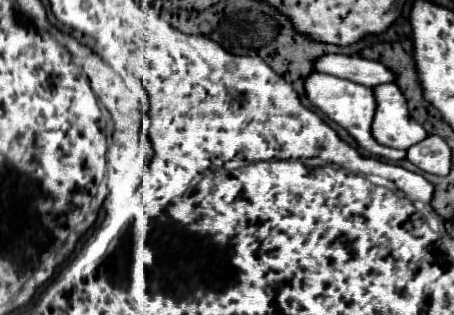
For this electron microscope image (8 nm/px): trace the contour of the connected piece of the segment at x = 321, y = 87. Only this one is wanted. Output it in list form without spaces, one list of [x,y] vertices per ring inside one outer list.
[[[311,72],[305,80],[305,94],[309,98],[309,102],[319,108],[323,114],[327,114],[333,122],[337,122],[341,128],[345,128],[355,140],[357,144],[367,150],[371,156],[377,158],[385,158],[389,162],[397,162],[405,158],[405,150],[395,150],[389,146],[381,146],[373,136],[371,136],[371,122],[373,122],[373,114],[375,114],[375,98],[373,98],[373,90],[337,76],[329,76],[329,74],[319,74],[319,72]]]

